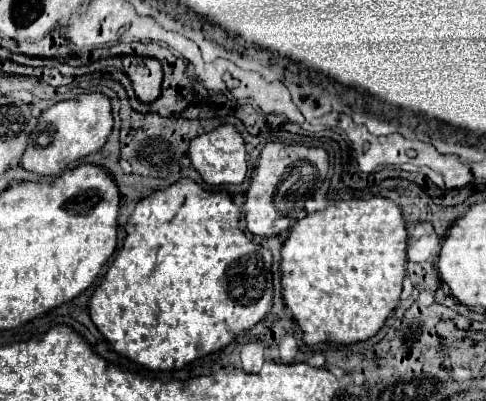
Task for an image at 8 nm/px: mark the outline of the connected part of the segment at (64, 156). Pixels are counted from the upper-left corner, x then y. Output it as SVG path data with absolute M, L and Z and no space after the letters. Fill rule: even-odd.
M89 93L89 95L79 95L75 99L59 101L57 105L41 113L27 141L27 149L21 157L21 167L45 177L57 175L71 161L77 161L81 157L99 151L105 145L111 127L113 127L113 115L111 115L111 101L107 95Z

